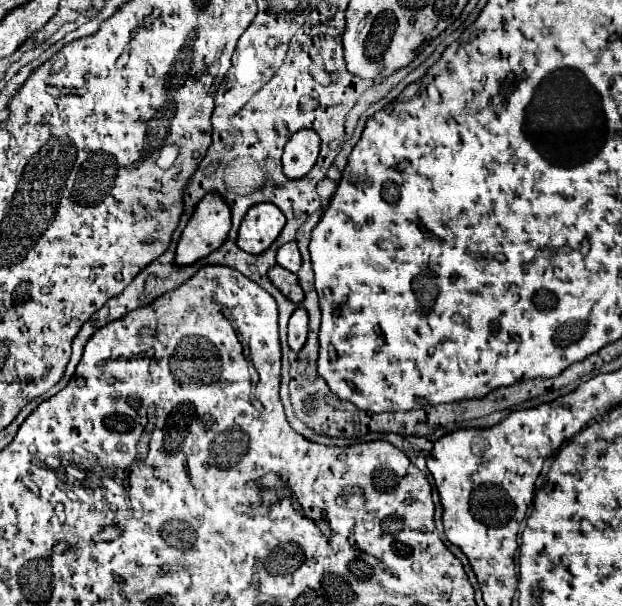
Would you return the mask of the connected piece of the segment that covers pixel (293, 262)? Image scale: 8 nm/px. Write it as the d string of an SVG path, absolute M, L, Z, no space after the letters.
M288 242L288 244L280 246L276 252L276 260L282 268L286 268L290 272L298 272L302 266L302 258L300 258L300 252L296 248L296 242Z

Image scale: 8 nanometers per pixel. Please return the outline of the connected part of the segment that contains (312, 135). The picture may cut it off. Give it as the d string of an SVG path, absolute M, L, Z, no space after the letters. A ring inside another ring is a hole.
M302 128L296 134L292 134L282 154L284 174L288 178L302 178L304 174L308 174L318 158L318 150L320 150L320 138L314 130Z

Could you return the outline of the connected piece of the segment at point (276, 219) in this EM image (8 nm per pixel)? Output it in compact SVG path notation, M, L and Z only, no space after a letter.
M268 202L256 204L246 212L242 220L242 226L238 232L238 246L244 252L260 254L278 238L284 224L286 224L286 218L280 208Z

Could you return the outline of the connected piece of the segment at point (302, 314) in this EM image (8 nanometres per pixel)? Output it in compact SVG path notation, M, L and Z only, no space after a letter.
M296 308L288 322L288 346L298 352L306 342L308 332L308 314L304 308Z

